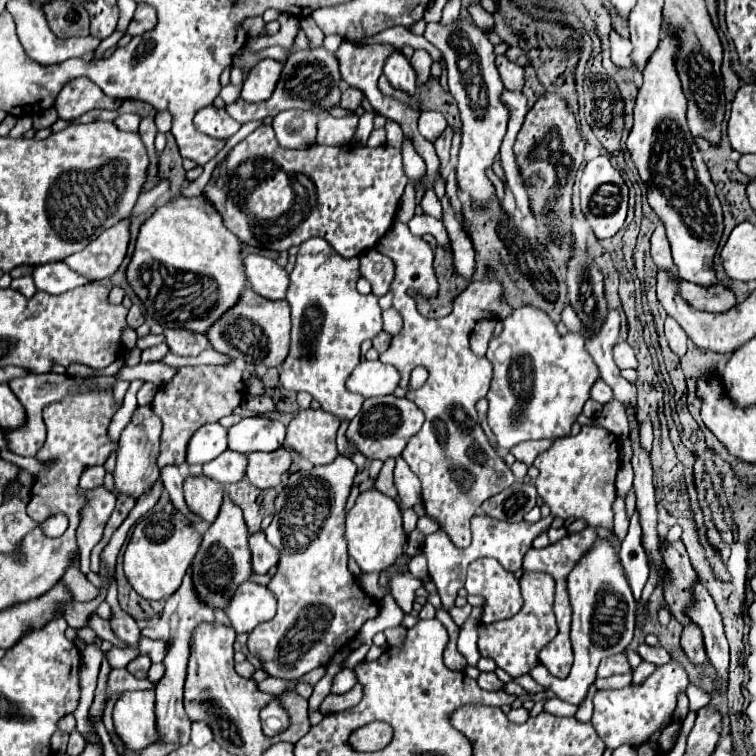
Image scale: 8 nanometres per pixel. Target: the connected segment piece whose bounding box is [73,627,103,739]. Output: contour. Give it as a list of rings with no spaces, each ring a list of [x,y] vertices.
[[[81,627],[77,629],[77,637],[81,637],[83,641],[87,641],[87,649],[81,653],[81,669],[79,669],[79,683],[81,683],[81,699],[79,699],[79,705],[75,709],[75,719],[77,719],[77,729],[87,737],[91,739],[91,731],[89,727],[85,725],[85,719],[87,719],[87,713],[89,713],[89,707],[93,703],[93,693],[95,693],[95,687],[97,687],[97,675],[99,675],[99,665],[103,661],[101,657],[101,649],[97,649],[93,645],[93,639],[97,637],[93,629],[89,627]]]

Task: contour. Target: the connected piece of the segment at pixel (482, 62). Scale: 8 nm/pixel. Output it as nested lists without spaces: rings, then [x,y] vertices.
[[[453,21],[451,25],[427,23],[425,39],[433,43],[443,57],[447,59],[449,69],[449,93],[457,101],[463,135],[461,135],[461,149],[457,161],[457,187],[459,191],[467,193],[475,207],[485,207],[489,199],[495,197],[495,187],[487,177],[487,169],[493,167],[495,159],[499,157],[501,141],[507,133],[509,123],[509,107],[501,103],[501,95],[505,91],[499,71],[495,67],[493,45],[489,43],[487,35],[467,21]]]

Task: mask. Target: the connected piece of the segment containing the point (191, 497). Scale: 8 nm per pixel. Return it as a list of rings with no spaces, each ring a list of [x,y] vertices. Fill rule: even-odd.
[[[187,477],[185,479],[185,503],[191,513],[207,523],[213,523],[219,515],[225,487],[209,477]]]

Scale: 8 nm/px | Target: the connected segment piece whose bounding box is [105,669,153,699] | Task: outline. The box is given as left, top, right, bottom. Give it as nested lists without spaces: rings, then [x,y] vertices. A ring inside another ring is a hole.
[[[111,669],[111,673],[107,675],[107,689],[105,689],[107,699],[127,689],[153,689],[153,683],[149,683],[147,679],[137,681],[127,669]]]

